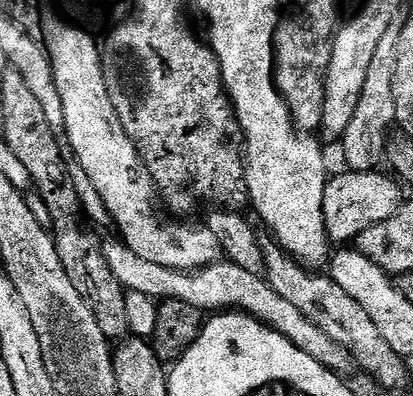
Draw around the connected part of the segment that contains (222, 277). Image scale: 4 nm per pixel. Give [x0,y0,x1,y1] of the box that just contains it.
[102,238,353,374]

